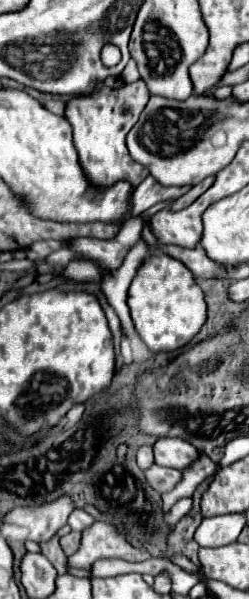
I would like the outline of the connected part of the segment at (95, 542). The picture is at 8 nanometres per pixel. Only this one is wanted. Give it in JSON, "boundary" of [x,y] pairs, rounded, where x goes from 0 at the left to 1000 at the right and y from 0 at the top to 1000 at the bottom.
{"boundary":[[[369,873],[353,883],[329,886],[329,910],[321,917],[273,930],[289,947],[361,950],[378,937],[418,930],[474,930],[506,937],[578,937],[594,923],[554,920],[530,913],[450,876],[426,873]]]}

